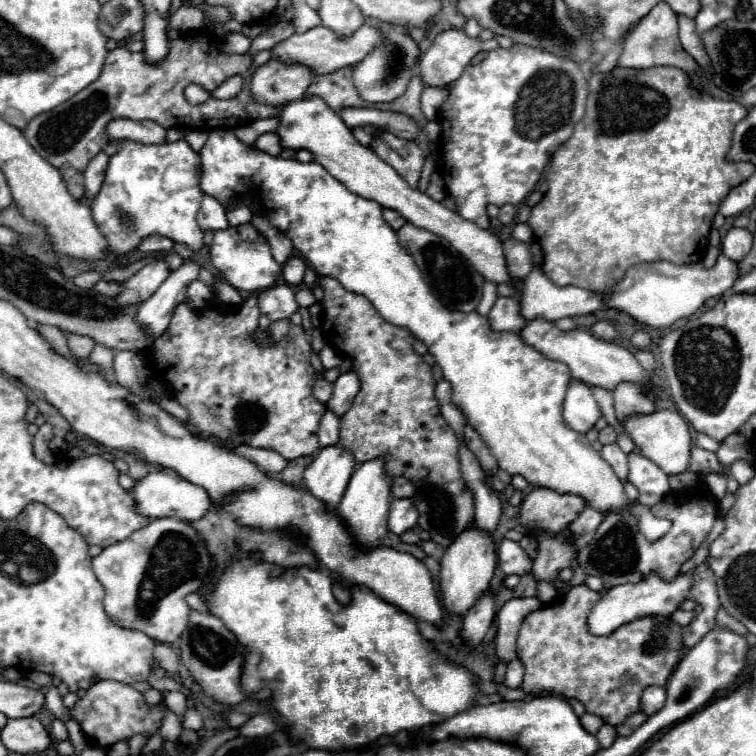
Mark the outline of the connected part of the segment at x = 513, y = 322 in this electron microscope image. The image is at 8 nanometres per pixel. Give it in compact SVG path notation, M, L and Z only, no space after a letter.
M499 296L489 312L489 324L495 332L519 332L527 322L519 316L519 302L515 298Z

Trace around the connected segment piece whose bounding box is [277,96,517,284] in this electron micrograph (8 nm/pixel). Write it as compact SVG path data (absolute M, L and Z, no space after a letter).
M307 96L299 98L291 104L287 104L281 112L281 126L277 128L277 134L281 136L283 148L305 148L313 152L315 160L331 172L339 182L343 182L351 192L375 200L383 208L391 208L399 212L407 222L415 224L417 228L429 230L441 238L445 238L459 254L463 254L469 264L485 278L495 284L501 282L517 282L511 280L505 264L505 256L501 250L501 242L495 234L489 230L479 228L477 224L471 224L469 220L463 220L457 212L445 208L441 202L431 200L427 194L411 188L387 162L383 162L371 148L365 148L359 144L353 136L353 132L343 124L341 116L327 108L327 104L319 96Z

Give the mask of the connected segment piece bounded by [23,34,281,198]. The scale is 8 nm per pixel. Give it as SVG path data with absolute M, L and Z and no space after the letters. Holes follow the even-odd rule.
M201 34L179 36L171 40L171 50L167 58L155 66L145 64L141 52L129 52L127 48L115 48L107 54L107 62L103 66L101 76L91 82L85 90L63 102L61 106L53 108L51 112L39 114L27 130L23 132L27 142L41 154L51 166L55 166L71 196L83 198L83 172L93 156L97 156L107 142L111 140L105 136L105 124L115 118L129 118L129 120L153 120L163 128L187 128L187 130L205 130L211 132L213 128L233 128L233 120L237 124L251 122L257 118L277 116L281 106L265 106L257 104L249 92L251 84L251 56L249 54L223 54L217 50L217 42L213 38ZM239 74L245 84L243 90L231 100L217 100L209 98L203 104L189 104L185 100L187 84L197 84L207 92L213 92L221 86L227 78Z

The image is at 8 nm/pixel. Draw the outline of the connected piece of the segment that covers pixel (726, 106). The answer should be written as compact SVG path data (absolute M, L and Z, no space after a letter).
M655 66L647 70L633 70L633 68L615 68L609 74L593 74L589 78L589 98L587 98L587 114L579 124L575 124L573 136L553 152L551 168L545 174L545 180L549 184L549 192L543 196L543 200L531 208L529 228L533 230L537 242L543 248L543 272L547 278L551 278L557 286L579 286L595 294L605 294L609 288L613 288L625 272L641 262L657 262L667 260L673 264L693 264L701 262L707 252L707 236L711 230L711 222L715 214L719 212L719 204L729 194L729 190L743 180L747 180L755 168L747 168L747 164L727 164L723 156L727 154L727 144L731 144L731 128L739 120L747 116L747 110L739 106L733 100L717 100L709 94L699 94L687 84L687 74L673 66Z

